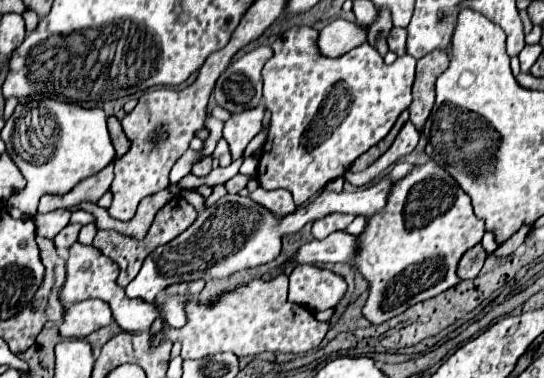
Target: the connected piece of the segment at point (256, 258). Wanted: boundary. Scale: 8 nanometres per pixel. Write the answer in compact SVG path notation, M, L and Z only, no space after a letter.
M398 161L394 165L394 171L380 179L376 185L358 189L354 193L334 193L334 191L322 191L312 203L306 207L298 207L292 215L286 215L284 219L276 219L268 209L254 203L250 197L242 195L226 195L220 201L216 201L212 207L198 213L198 219L188 227L184 233L180 233L170 243L158 247L152 251L140 273L132 279L132 283L126 287L126 295L130 299L142 299L146 303L152 303L160 291L164 291L172 283L180 281L194 281L194 279L214 279L214 277L228 277L240 269L258 267L264 263L270 263L278 257L282 247L282 235L284 233L296 233L300 231L308 221L318 221L332 213L354 213L354 215L372 215L384 207L388 197L388 187L392 181L402 179L412 165L406 161Z

